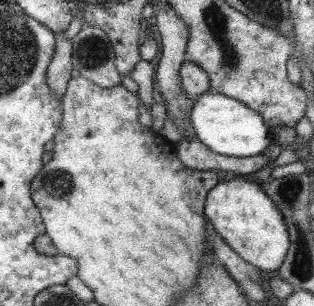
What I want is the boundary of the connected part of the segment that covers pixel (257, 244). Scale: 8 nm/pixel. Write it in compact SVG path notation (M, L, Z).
M242 178L218 181L206 196L204 216L222 240L258 271L276 270L285 262L286 250L289 250L288 226L281 211L268 194L260 190L258 183Z

